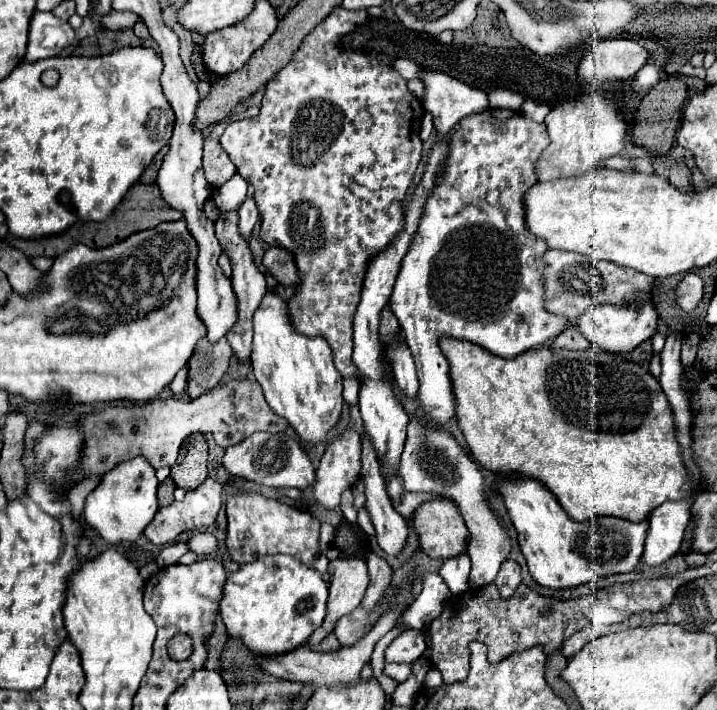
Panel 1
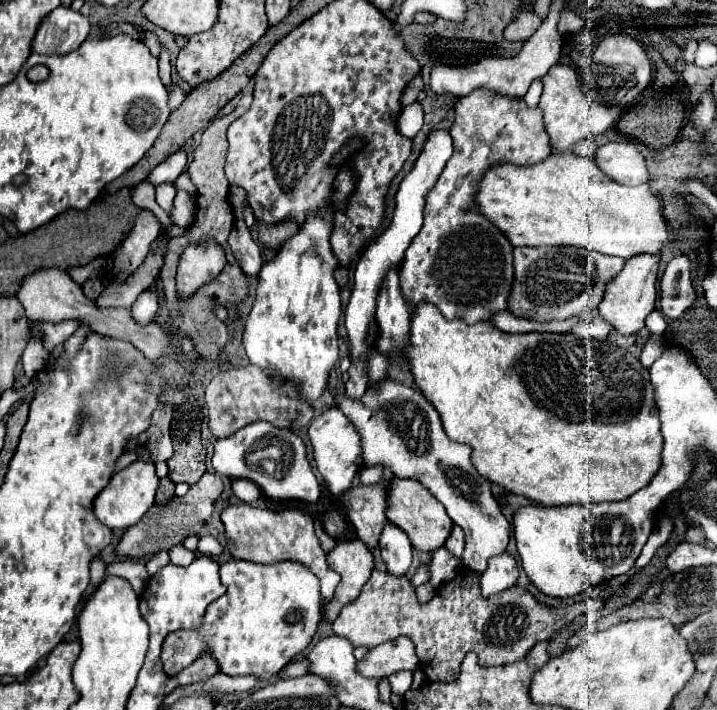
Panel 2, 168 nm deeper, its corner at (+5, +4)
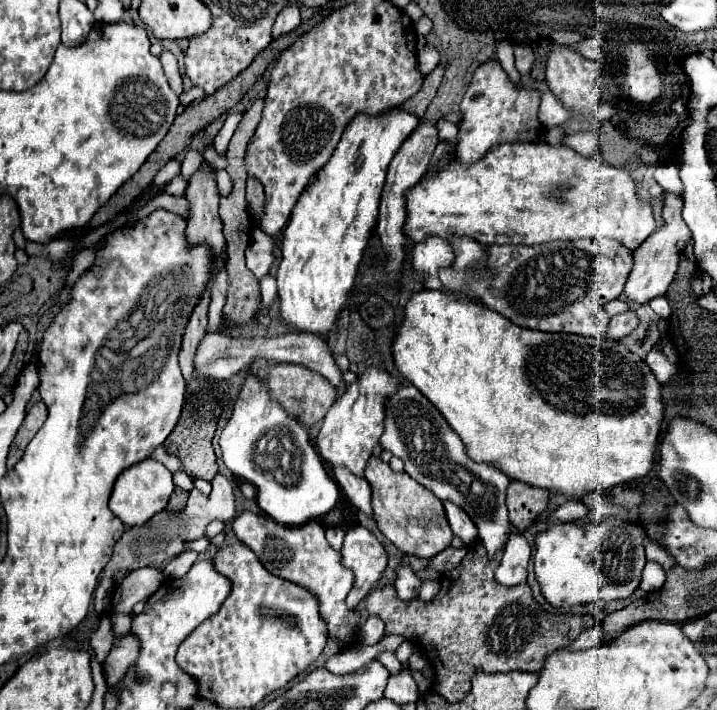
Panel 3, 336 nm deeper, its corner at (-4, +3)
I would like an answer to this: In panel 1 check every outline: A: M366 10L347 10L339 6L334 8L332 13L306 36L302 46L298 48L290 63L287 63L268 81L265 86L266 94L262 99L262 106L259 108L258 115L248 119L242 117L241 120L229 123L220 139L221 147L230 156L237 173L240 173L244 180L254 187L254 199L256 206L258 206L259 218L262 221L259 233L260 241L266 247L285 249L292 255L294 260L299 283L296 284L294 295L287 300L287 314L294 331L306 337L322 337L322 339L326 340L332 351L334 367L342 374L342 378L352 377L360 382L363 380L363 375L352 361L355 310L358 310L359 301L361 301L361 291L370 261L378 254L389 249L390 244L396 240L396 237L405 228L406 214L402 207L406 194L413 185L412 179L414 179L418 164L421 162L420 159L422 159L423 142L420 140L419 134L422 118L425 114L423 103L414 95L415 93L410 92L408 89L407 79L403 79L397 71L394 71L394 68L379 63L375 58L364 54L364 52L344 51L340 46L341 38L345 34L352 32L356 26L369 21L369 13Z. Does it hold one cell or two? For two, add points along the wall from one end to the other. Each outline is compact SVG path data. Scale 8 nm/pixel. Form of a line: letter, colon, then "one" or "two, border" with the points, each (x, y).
A: one

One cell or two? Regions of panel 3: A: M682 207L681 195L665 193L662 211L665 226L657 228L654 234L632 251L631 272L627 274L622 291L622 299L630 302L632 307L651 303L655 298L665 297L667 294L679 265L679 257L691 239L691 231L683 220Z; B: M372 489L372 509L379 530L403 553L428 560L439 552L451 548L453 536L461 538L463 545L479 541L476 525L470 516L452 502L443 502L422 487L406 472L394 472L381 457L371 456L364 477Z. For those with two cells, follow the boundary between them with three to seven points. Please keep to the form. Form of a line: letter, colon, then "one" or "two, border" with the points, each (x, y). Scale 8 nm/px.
A: one
B: two, border (443, 503), (447, 521), (454, 534)

